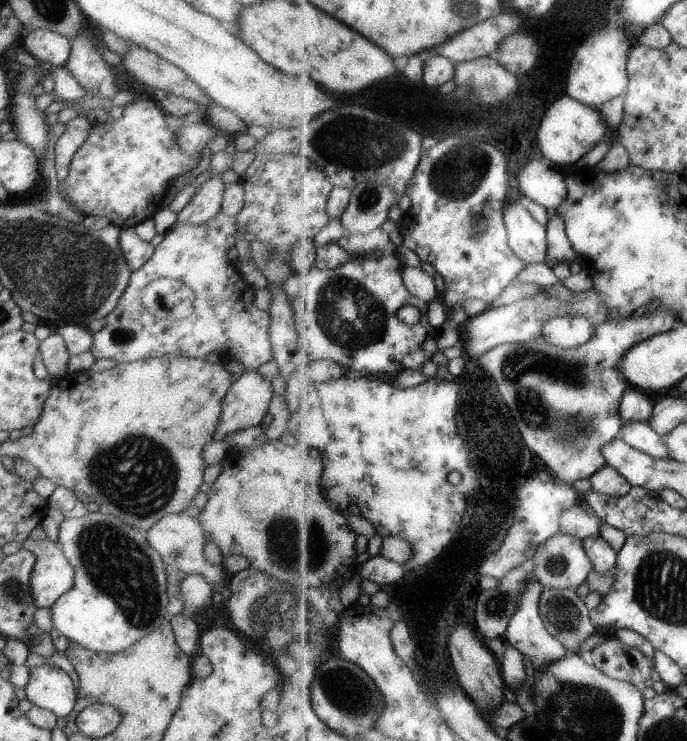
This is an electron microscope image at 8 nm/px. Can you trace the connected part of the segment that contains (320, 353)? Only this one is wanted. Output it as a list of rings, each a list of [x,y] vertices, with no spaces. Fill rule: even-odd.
[[[379,228],[370,234],[345,233],[338,241],[344,248],[357,254],[352,262],[336,270],[314,269],[296,273],[296,280],[302,280],[302,290],[296,290],[296,296],[289,298],[294,313],[294,328],[298,348],[303,356],[312,353],[314,362],[324,359],[334,360],[348,370],[358,370],[368,374],[384,374],[384,376],[404,376],[404,372],[420,372],[420,368],[432,360],[436,352],[444,352],[444,344],[440,344],[440,336],[444,332],[438,330],[429,319],[431,303],[414,296],[405,283],[405,266],[398,257],[398,245],[392,240],[391,234]],[[382,250],[382,257],[372,258],[368,255]],[[408,304],[416,306],[421,312],[417,324],[405,324],[398,318],[400,308]]]

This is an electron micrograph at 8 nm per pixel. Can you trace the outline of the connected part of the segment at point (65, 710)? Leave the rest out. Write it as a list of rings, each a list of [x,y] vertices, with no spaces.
[[[50,664],[29,668],[29,672],[30,680],[25,688],[27,699],[57,717],[68,716],[78,700],[72,678],[62,668]]]

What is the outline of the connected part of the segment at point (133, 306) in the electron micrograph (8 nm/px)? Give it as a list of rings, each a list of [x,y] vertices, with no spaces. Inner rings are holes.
[[[221,210],[206,220],[204,224],[178,224],[176,223],[165,232],[164,239],[155,247],[155,252],[148,258],[148,262],[135,271],[131,271],[128,286],[124,294],[118,300],[116,308],[106,315],[106,324],[102,330],[93,333],[94,344],[91,351],[96,360],[110,358],[114,362],[134,362],[134,360],[146,360],[154,356],[186,356],[186,358],[205,359],[208,354],[228,354],[230,358],[236,358],[245,366],[246,371],[257,370],[259,366],[273,359],[270,314],[254,306],[256,288],[246,281],[239,270],[239,264],[228,260],[227,252],[236,244],[238,230],[237,219],[226,216]],[[159,278],[176,279],[188,288],[194,290],[194,310],[184,318],[178,318],[176,322],[160,320],[142,304],[143,289]]]

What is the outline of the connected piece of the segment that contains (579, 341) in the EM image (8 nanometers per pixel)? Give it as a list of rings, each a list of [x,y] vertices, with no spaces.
[[[560,316],[544,326],[542,340],[570,350],[584,346],[594,336],[596,336],[596,328],[590,318],[586,318],[586,316],[578,316],[578,318]]]

